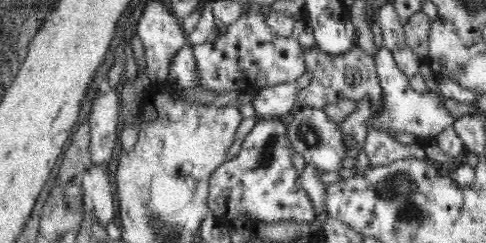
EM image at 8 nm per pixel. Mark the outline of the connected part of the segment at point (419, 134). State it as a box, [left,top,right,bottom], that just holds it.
[367,46,455,143]

